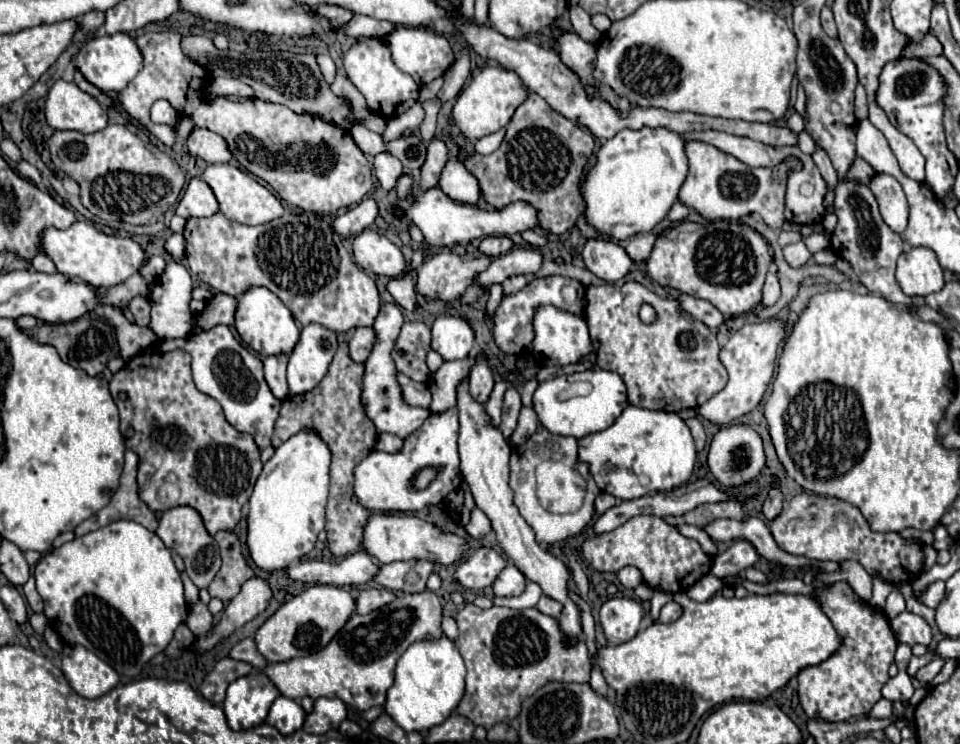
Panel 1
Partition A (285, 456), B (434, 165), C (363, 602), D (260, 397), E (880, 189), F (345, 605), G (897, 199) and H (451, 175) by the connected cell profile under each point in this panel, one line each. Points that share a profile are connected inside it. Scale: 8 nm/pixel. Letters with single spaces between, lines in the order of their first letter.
A
B
C
D
E G
F
H

